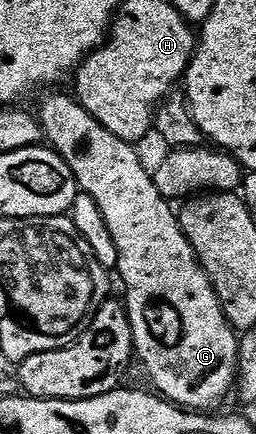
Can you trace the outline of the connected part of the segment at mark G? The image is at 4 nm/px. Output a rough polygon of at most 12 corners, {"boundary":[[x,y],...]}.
{"boundary":[[77,97],[36,109],[116,240],[153,389],[214,412],[238,339],[135,147]]}

